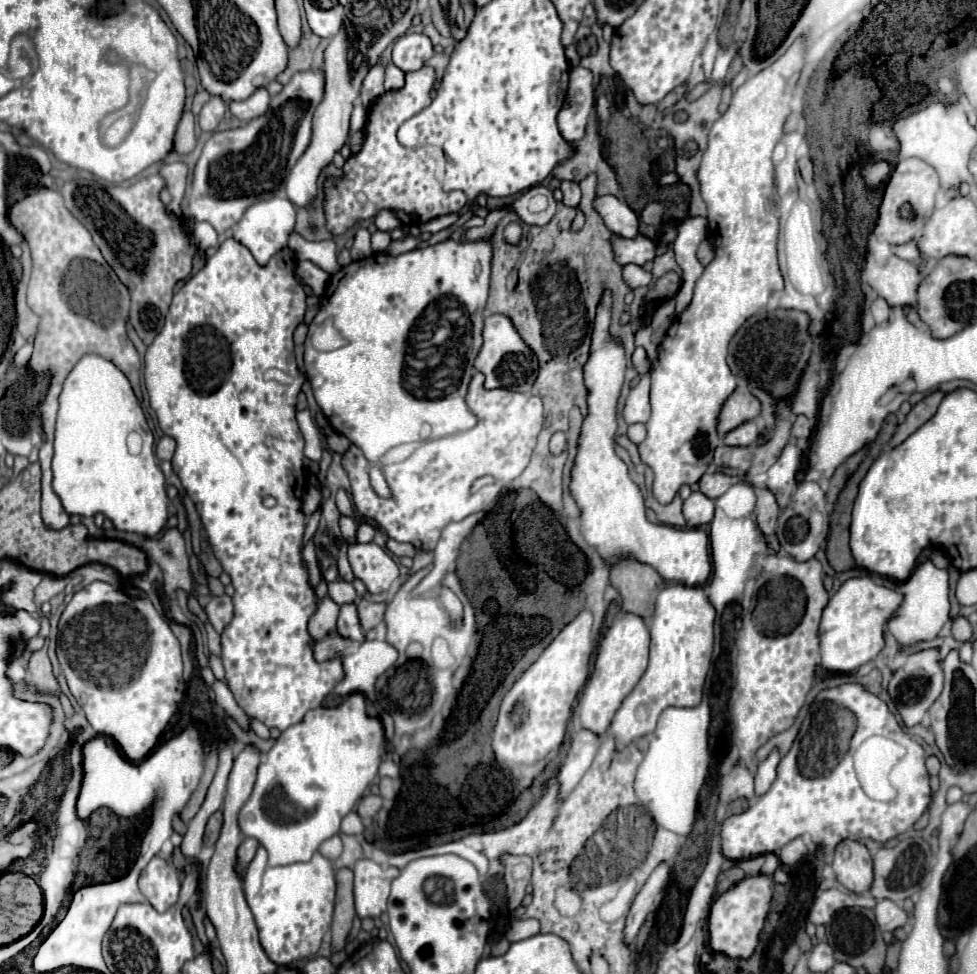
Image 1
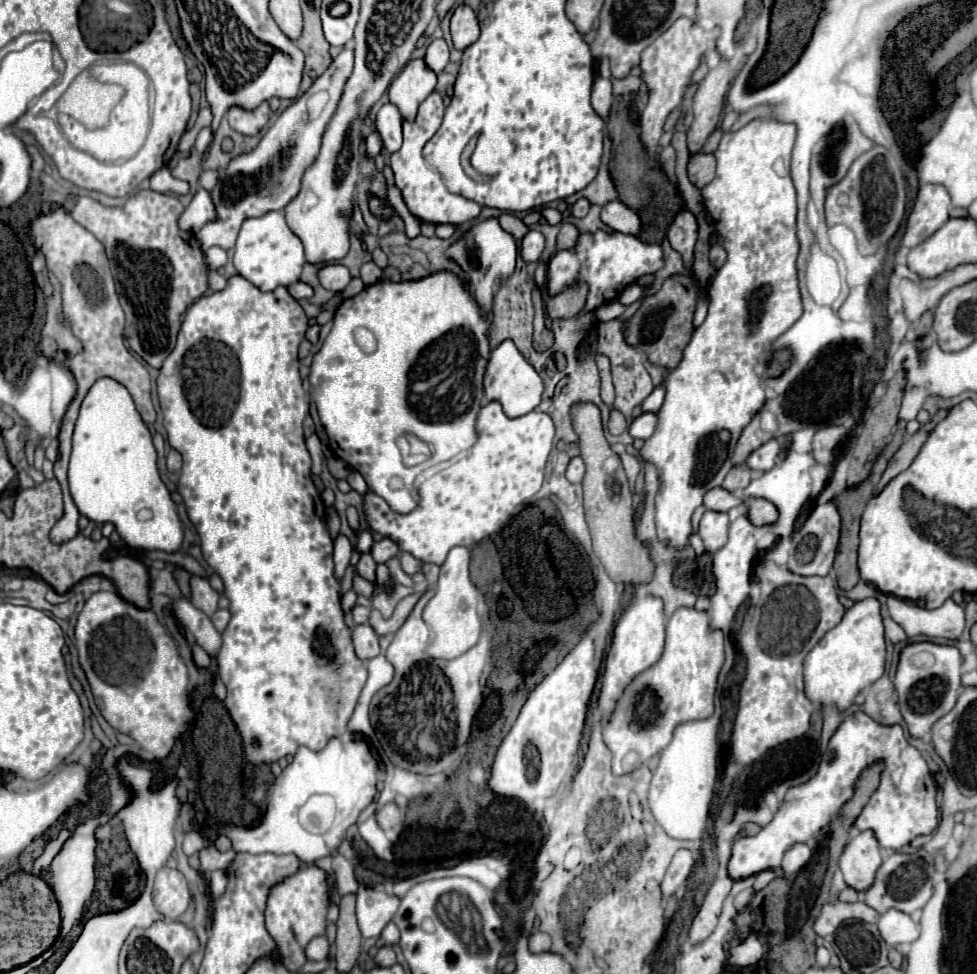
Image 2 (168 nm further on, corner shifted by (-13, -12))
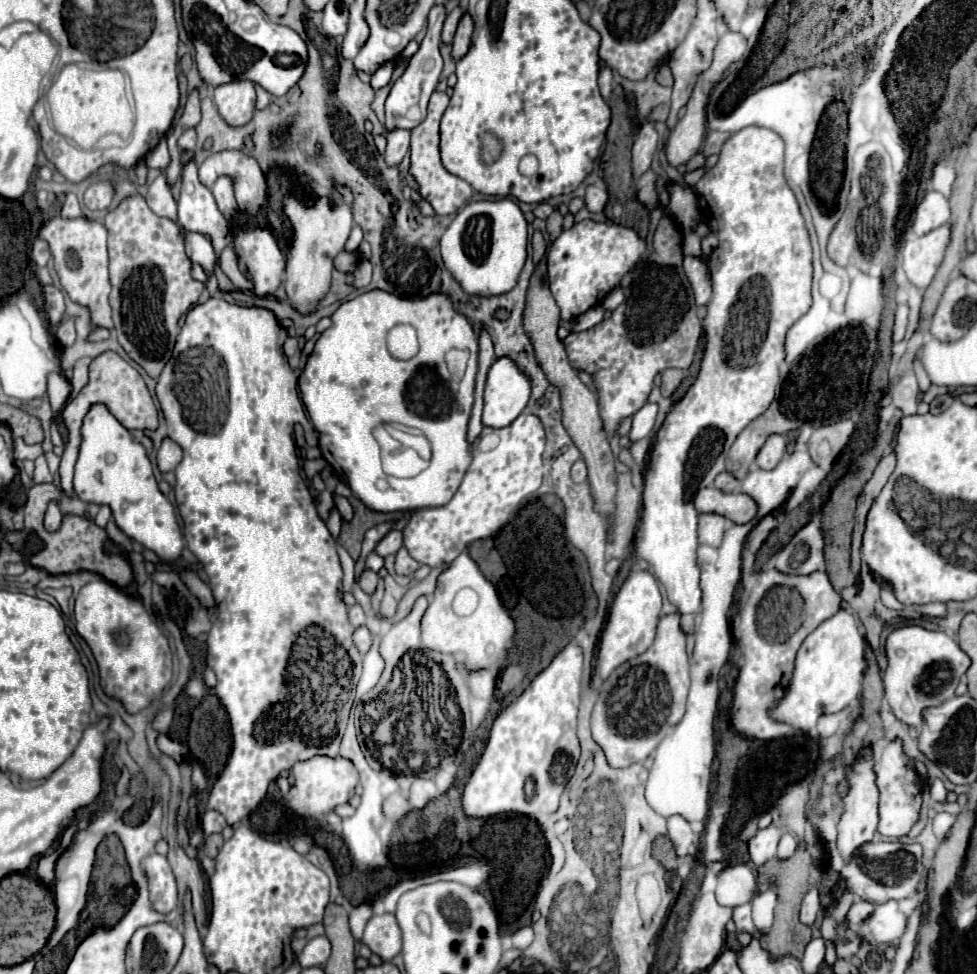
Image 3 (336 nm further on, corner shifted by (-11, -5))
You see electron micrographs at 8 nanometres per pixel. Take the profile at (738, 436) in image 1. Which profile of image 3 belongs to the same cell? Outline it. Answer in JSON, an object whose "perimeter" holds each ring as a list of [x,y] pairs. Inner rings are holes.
{"perimeter":[[[770,436],[768,440],[766,440],[766,444],[762,446],[762,450],[758,452],[758,456],[756,456],[756,464],[760,466],[760,468],[764,468],[764,470],[772,470],[772,468],[776,468],[776,464],[782,460],[782,456],[786,454],[786,448],[788,448],[788,444],[786,444],[786,438],[784,436]]]}

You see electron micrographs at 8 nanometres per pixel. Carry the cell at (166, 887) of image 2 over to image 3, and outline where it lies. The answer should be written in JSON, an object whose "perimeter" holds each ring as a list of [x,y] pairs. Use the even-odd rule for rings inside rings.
{"perimeter":[[[150,854],[142,860],[142,870],[150,880],[150,902],[156,912],[168,914],[176,908],[178,902],[178,886],[174,872],[162,854]]]}

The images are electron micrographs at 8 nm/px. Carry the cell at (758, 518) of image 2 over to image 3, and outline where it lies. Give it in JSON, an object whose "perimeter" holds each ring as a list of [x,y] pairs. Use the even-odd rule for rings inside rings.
{"perimeter":[[[704,488],[694,500],[694,508],[700,514],[720,514],[734,524],[746,524],[756,516],[756,502],[748,494],[726,494],[718,488]]]}

